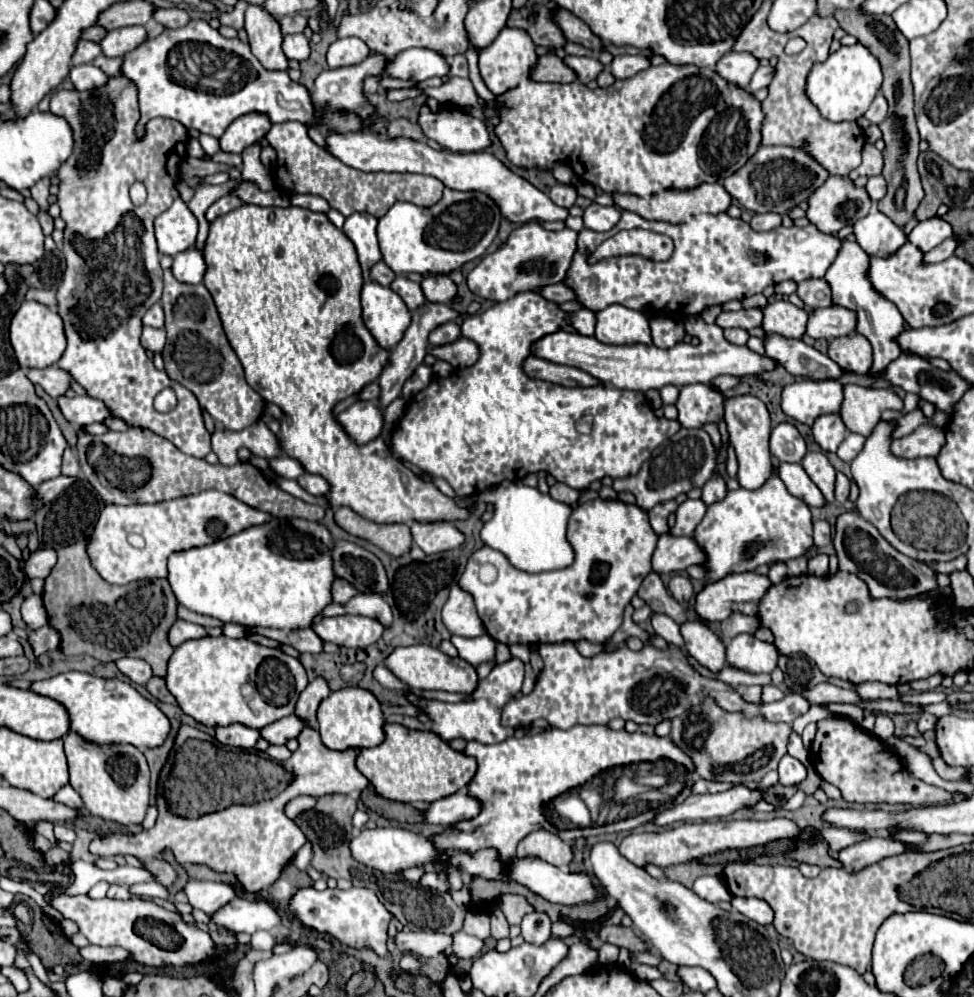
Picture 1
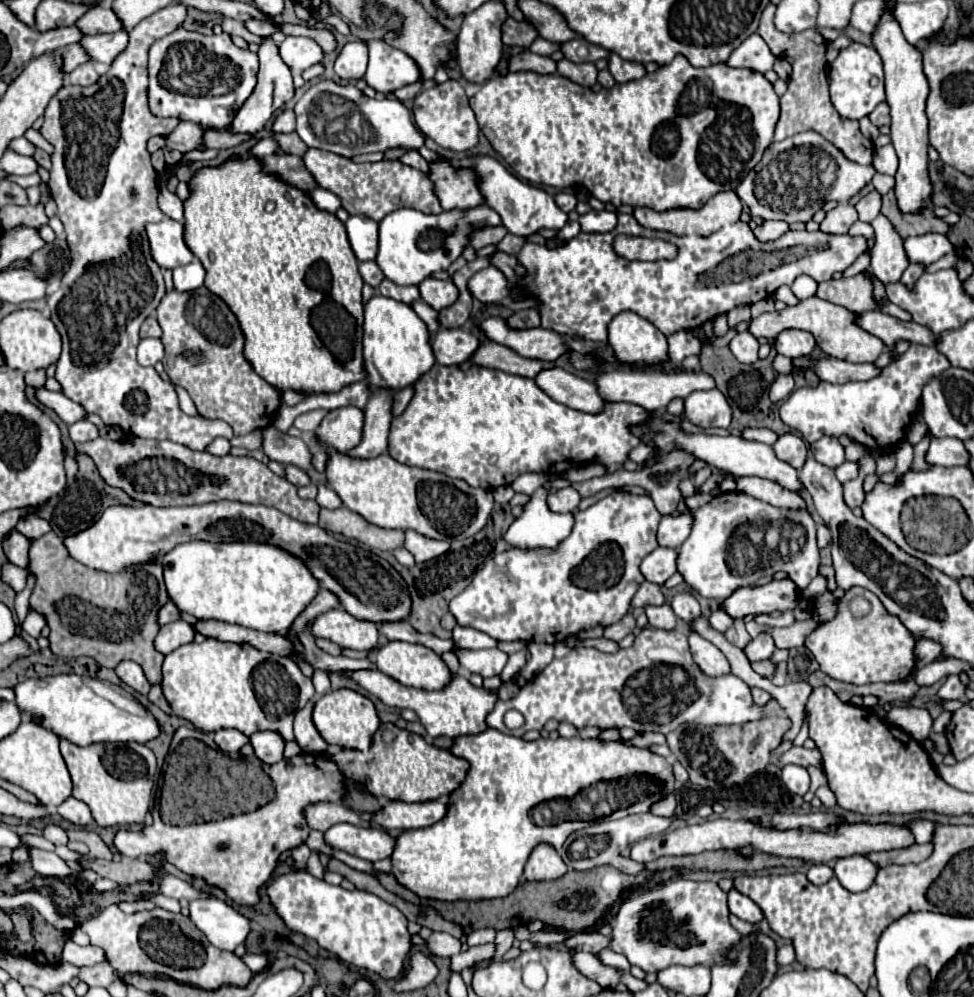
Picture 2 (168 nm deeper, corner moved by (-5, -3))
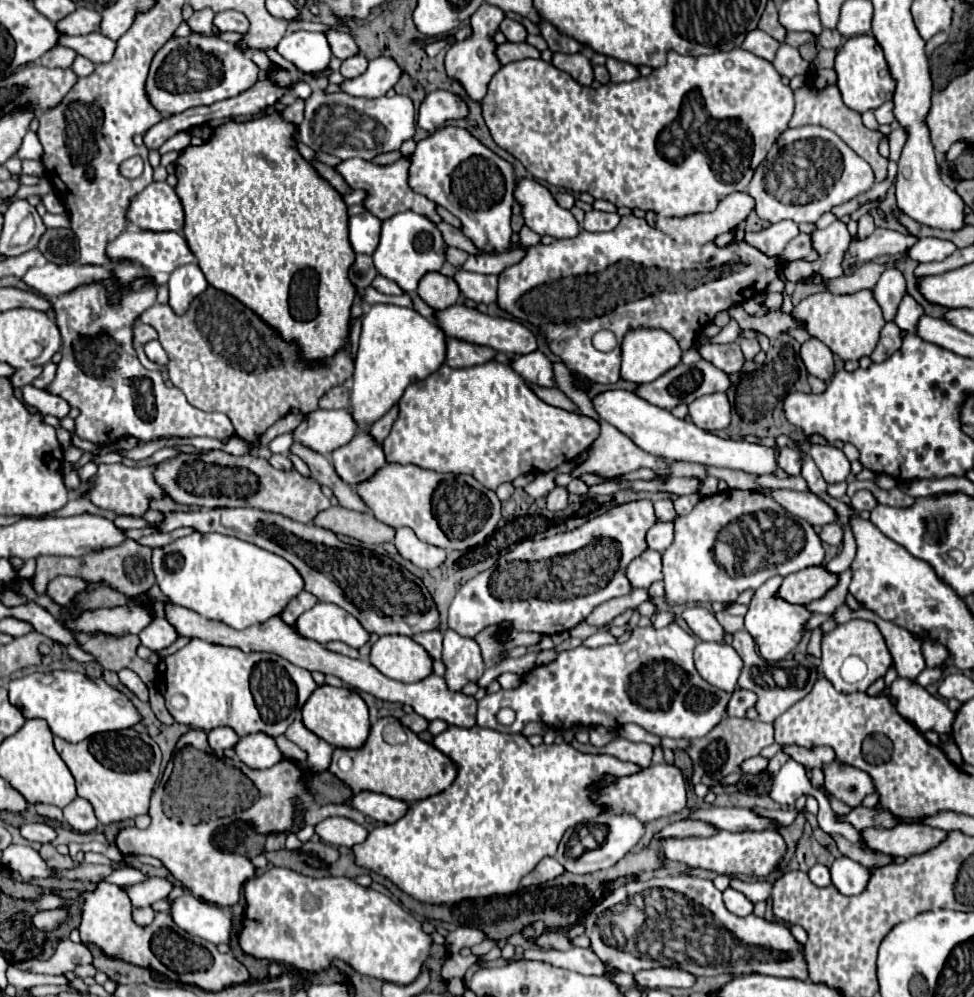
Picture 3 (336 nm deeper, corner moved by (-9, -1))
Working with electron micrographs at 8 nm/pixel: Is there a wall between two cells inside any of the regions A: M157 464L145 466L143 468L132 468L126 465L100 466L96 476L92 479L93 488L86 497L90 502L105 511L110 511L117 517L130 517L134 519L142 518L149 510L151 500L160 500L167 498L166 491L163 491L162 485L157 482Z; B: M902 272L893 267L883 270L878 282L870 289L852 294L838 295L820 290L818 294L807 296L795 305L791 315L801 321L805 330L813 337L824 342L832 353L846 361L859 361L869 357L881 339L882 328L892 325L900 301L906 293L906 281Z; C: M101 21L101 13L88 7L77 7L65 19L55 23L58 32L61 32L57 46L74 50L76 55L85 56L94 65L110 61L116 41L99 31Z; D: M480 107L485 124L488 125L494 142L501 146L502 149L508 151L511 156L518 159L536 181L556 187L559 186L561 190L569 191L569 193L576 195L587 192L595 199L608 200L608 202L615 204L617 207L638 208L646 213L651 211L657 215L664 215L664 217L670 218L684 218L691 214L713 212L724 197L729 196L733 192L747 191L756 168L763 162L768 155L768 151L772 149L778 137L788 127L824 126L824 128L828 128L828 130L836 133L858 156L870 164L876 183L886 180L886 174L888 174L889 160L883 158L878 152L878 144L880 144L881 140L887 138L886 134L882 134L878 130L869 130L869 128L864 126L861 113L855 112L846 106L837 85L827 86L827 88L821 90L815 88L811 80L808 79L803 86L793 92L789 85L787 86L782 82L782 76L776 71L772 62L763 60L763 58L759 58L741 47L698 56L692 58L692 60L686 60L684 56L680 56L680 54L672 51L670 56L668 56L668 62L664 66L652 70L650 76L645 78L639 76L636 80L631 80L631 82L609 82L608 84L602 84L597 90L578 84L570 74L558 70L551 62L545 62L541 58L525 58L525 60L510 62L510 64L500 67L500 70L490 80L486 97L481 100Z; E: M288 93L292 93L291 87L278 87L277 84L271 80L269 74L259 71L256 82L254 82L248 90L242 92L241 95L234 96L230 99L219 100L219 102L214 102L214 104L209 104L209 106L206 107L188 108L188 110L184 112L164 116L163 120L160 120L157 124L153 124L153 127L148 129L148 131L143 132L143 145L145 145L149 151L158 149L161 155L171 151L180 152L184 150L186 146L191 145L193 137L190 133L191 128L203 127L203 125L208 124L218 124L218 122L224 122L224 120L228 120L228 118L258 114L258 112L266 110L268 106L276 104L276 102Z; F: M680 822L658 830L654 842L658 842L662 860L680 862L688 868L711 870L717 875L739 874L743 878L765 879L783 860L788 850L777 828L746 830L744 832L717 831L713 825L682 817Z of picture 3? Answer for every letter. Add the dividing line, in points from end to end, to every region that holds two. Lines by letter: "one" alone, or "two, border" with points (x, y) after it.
A: one
B: two, border (872, 291), (871, 294), (881, 310), (883, 319), (888, 324)
C: two, border (98, 31), (91, 31), (85, 34), (61, 35)
D: two, border (793, 92), (794, 109), (789, 119), (789, 126)
E: two, border (189, 131), (187, 129), (175, 133), (158, 149)
F: two, border (716, 831), (707, 836), (690, 835), (681, 838), (669, 836), (661, 838), (658, 842)

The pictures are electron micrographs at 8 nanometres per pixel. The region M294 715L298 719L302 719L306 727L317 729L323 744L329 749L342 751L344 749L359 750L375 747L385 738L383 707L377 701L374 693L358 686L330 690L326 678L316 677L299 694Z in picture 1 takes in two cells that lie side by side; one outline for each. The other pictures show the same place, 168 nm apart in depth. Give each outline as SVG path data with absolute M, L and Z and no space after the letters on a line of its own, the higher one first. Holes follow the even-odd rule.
M316 677L310 681L305 690L299 694L294 715L302 719L303 724L310 729L317 729L316 711L321 701L331 693L326 678Z
M358 686L331 690L316 711L316 722L319 736L329 749L342 751L344 749L364 749L375 747L385 738L383 731L385 715L383 707L377 701L374 693Z

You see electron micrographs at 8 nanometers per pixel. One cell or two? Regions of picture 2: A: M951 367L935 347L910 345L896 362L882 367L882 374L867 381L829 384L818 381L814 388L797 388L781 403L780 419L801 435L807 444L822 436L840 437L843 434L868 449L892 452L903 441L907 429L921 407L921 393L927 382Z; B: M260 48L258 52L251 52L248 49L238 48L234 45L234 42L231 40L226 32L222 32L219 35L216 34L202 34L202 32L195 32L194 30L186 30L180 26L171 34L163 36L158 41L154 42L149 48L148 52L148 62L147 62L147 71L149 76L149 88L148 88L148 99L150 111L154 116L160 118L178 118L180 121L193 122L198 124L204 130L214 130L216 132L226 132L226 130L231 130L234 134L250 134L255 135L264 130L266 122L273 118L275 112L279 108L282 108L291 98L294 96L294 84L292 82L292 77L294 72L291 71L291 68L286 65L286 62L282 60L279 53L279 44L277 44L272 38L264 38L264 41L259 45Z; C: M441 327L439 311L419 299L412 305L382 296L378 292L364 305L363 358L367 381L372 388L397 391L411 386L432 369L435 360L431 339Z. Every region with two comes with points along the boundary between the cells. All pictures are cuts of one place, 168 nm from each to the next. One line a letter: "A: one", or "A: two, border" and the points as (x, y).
A: one
B: two, border (257, 53), (258, 71), (256, 83), (250, 95), (234, 114), (230, 128)
C: two, border (411, 305), (413, 311), (426, 326), (431, 338)

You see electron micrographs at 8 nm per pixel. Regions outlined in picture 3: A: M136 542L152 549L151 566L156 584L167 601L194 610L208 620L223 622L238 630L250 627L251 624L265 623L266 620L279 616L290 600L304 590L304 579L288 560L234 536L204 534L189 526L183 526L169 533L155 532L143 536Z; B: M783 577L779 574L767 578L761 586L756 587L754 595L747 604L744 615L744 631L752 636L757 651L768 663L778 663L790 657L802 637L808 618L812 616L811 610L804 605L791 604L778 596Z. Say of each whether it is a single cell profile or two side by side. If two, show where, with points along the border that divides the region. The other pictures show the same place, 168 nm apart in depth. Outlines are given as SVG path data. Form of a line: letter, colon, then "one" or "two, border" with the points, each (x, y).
A: two, border (195, 531), (178, 537), (166, 545), (152, 549)
B: one

